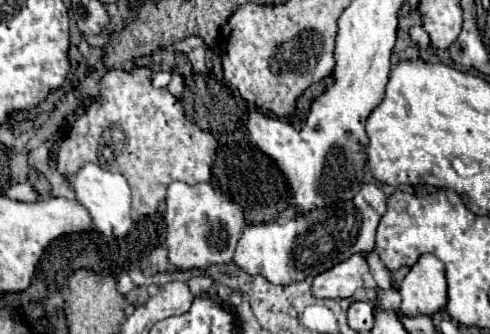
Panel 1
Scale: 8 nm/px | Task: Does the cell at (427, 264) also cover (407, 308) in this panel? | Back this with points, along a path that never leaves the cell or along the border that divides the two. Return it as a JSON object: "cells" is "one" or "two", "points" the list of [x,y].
{"cells":"one","points":[[417,300]]}

